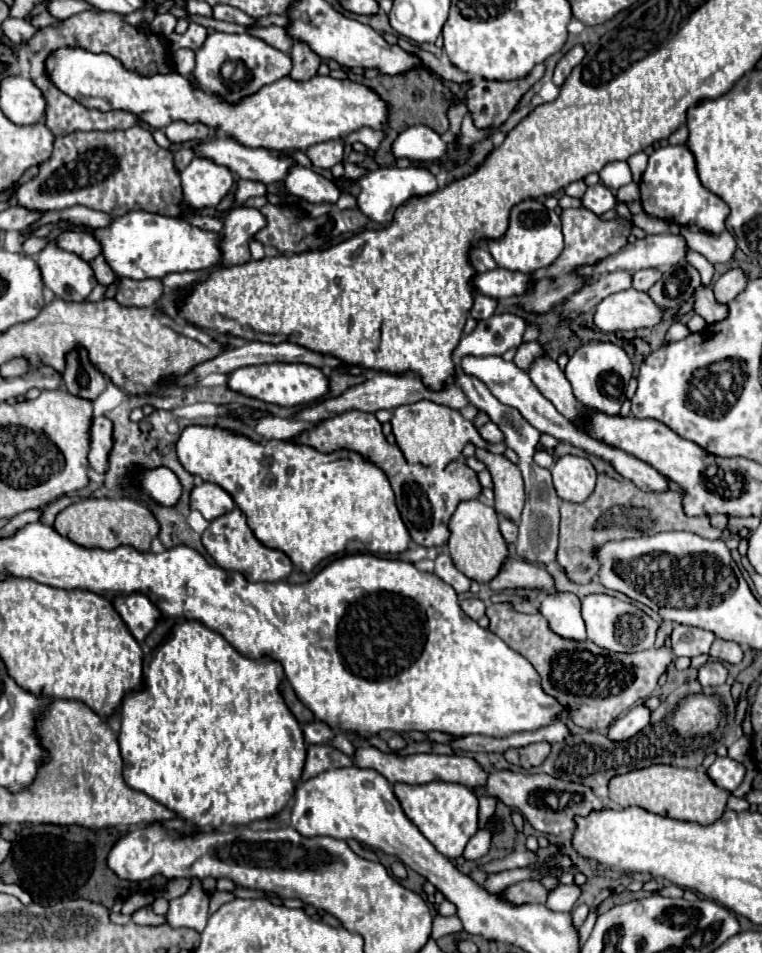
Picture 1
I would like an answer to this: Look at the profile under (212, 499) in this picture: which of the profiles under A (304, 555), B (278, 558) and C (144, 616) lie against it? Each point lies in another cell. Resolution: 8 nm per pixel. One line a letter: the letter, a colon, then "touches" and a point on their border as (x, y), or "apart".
A: touches (224, 490)
B: touches (222, 514)
C: apart

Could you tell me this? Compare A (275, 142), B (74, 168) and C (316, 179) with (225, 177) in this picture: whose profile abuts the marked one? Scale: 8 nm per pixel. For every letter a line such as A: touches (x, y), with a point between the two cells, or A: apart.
A: apart
B: touches (181, 192)
C: apart

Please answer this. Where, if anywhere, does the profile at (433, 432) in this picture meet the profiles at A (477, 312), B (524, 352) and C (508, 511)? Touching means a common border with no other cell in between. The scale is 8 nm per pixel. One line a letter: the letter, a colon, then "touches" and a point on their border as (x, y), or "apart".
A: apart
B: apart
C: touches (489, 451)

